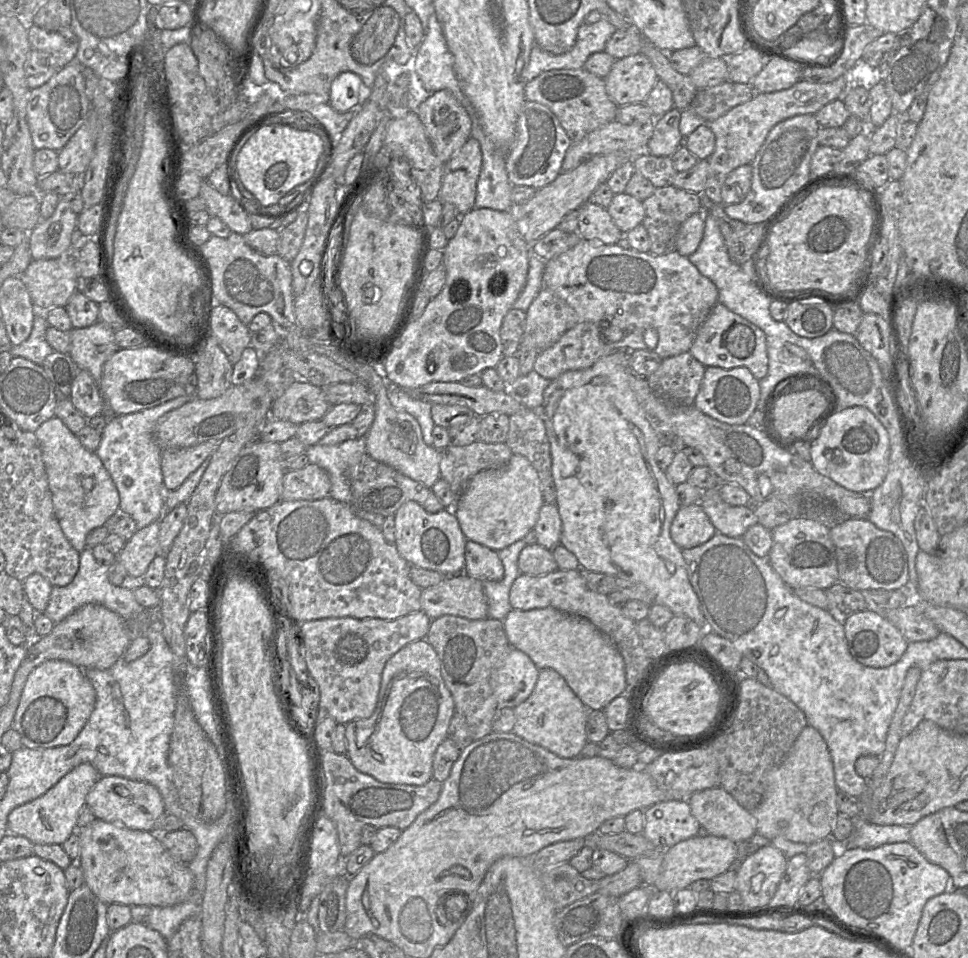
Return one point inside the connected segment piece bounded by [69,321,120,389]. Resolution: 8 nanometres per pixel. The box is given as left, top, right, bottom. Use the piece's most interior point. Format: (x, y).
(92, 346)

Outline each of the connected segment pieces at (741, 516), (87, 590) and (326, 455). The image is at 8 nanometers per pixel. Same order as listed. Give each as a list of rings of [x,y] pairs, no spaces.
[[[719,486],[702,490],[700,504],[716,530],[727,537],[741,537],[749,527],[758,523],[752,505],[731,506],[723,501]]]
[[[85,548],[80,552],[79,569],[73,581],[67,586],[54,586],[52,588],[48,605],[43,614],[55,625],[87,604],[103,605],[122,616],[124,620],[131,619],[142,612],[145,608],[136,601],[134,596],[134,589],[145,585],[142,583],[142,579],[131,579],[127,575],[121,586],[115,586],[109,581],[108,569],[109,567],[97,562],[92,553],[92,548]]]
[[[351,423],[329,429],[329,431],[318,441],[318,443],[308,446],[305,451],[305,454],[311,464],[315,464],[327,472],[331,483],[329,497],[349,505],[359,518],[367,520],[374,526],[381,528],[385,517],[380,514],[367,512],[359,508],[354,503],[349,480],[347,478],[347,468],[359,462],[361,456],[365,453],[365,435],[357,437],[356,430]]]

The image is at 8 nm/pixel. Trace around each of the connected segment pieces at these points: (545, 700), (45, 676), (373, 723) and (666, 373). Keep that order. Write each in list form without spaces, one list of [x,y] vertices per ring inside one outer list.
[[[550,668],[541,669],[531,695],[514,708],[516,721],[511,732],[561,758],[577,758],[587,743],[588,712],[589,709],[558,672]]]
[[[49,660],[43,662],[41,665],[35,668],[28,676],[28,679],[21,693],[19,705],[15,712],[11,729],[19,733],[22,745],[26,748],[35,749],[35,748],[53,748],[58,746],[65,746],[70,744],[83,729],[84,725],[86,724],[95,707],[95,703],[96,703],[96,691],[91,682],[89,681],[89,679],[86,677],[85,672],[82,668],[63,660]]]
[[[426,639],[411,642],[386,662],[373,714],[369,718],[354,720],[345,725],[346,756],[358,771],[379,782],[424,785],[432,778],[434,754],[439,744],[447,737],[454,712],[454,700],[441,676],[435,650]]]
[[[690,352],[662,360],[659,368],[646,379],[654,392],[661,400],[671,405],[693,406],[699,392],[706,367],[700,363]]]

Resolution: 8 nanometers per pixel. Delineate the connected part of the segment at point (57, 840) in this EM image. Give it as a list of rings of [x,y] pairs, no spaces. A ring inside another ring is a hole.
[[[82,763],[67,773],[42,796],[14,808],[8,816],[8,832],[26,837],[33,844],[62,845],[74,832],[86,797],[102,776],[89,763]]]

